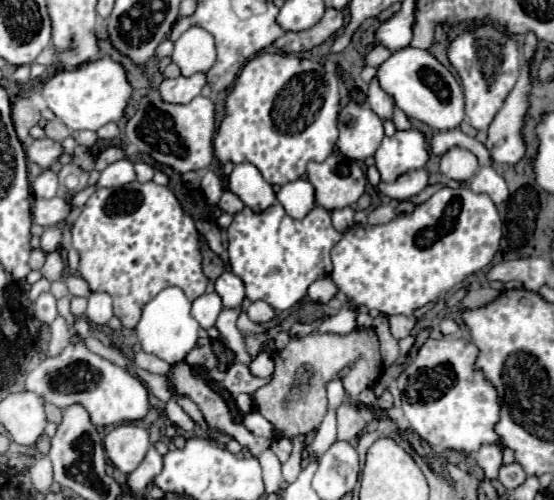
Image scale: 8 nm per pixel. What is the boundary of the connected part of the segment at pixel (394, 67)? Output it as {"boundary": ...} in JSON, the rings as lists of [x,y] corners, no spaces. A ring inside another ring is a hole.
{"boundary":[[[405,47],[393,53],[377,71],[381,87],[395,99],[395,105],[407,113],[407,117],[427,123],[435,131],[457,129],[465,119],[463,91],[457,79],[447,67],[443,67],[429,51]]]}

